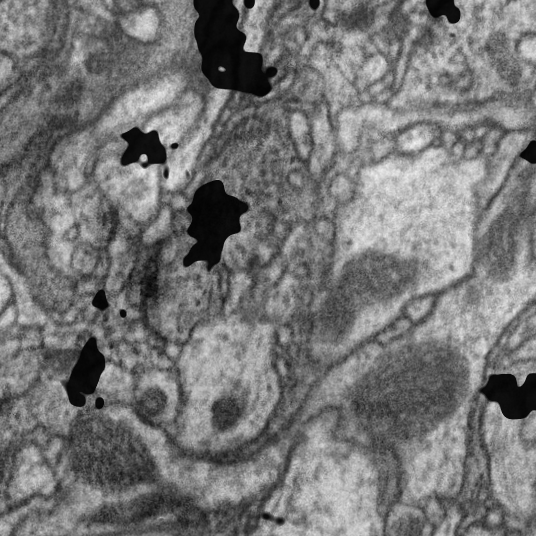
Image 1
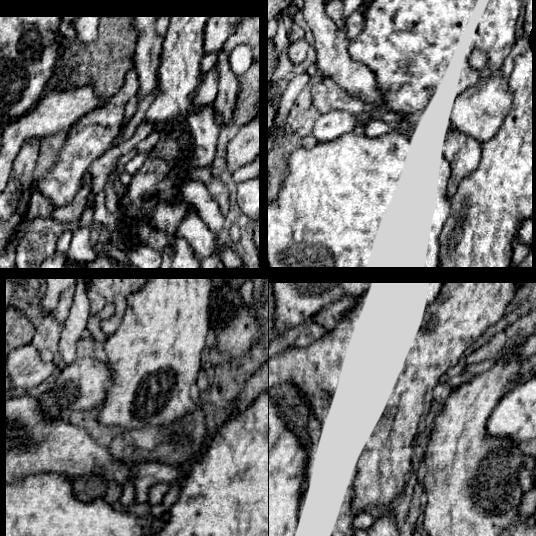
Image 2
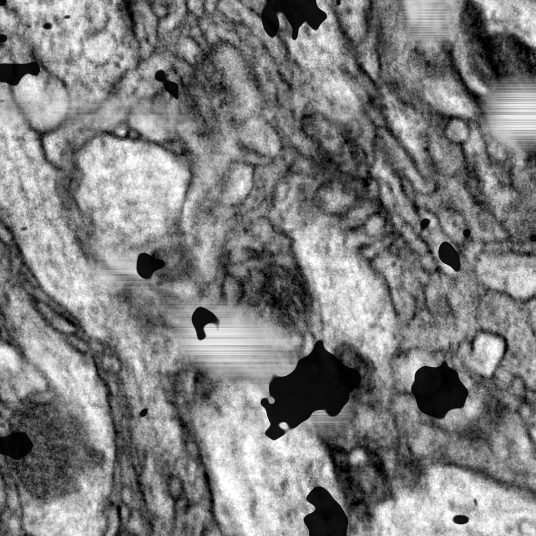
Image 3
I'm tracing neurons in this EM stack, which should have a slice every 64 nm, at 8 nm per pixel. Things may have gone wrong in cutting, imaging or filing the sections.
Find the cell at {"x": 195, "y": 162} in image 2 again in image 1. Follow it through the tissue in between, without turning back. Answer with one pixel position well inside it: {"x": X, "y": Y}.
{"x": 300, "y": 124}

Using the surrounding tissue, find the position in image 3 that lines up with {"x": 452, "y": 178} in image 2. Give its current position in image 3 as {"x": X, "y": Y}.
{"x": 77, "y": 166}

